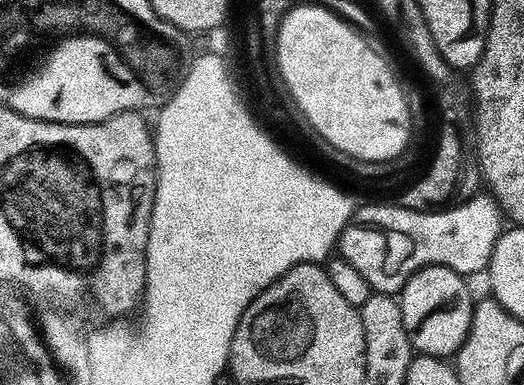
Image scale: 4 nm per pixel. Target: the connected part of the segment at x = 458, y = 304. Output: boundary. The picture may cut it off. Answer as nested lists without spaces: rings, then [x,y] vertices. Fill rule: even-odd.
[[[425,266],[408,279],[398,299],[402,326],[406,326],[406,334],[419,355],[452,358],[466,342],[474,307],[474,295],[468,284],[465,277],[446,266]]]

